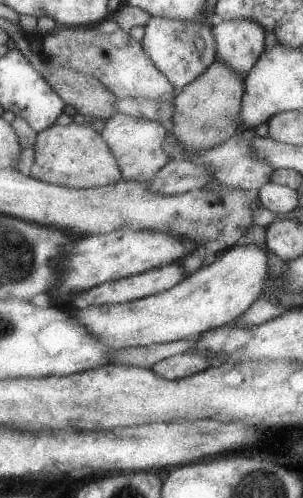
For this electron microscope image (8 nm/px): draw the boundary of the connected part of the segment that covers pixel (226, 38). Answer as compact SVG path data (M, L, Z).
M235 18L212 25L211 32L215 41L216 57L225 66L235 70L241 78L245 78L259 54L263 52L263 27L253 20Z

